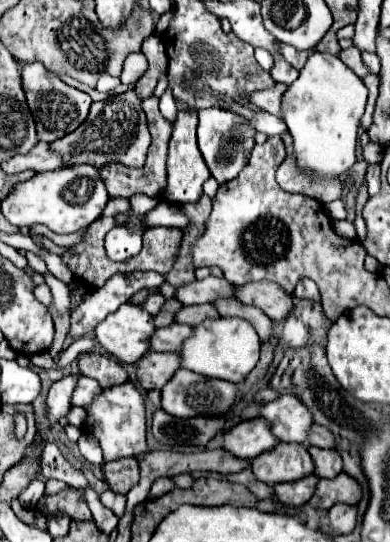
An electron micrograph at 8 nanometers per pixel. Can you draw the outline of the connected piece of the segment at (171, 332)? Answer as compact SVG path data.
M177 322L165 328L157 328L149 338L149 348L155 352L179 352L183 340L191 336L191 330L191 326Z

